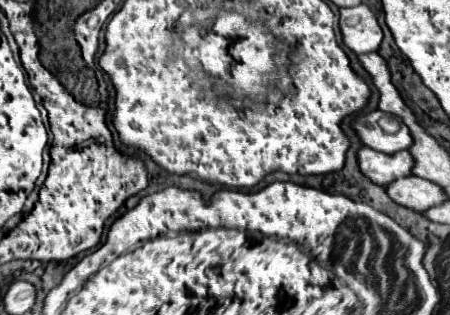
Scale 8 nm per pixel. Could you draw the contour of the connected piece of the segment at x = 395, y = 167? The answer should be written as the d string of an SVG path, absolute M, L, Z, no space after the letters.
M362 146L358 150L360 172L364 176L368 176L368 180L372 180L374 184L380 184L380 186L390 184L396 178L410 176L412 166L414 166L414 160L412 160L408 150L402 150L402 152L396 152L396 154L376 152L368 146Z

